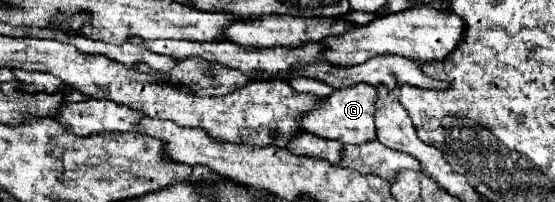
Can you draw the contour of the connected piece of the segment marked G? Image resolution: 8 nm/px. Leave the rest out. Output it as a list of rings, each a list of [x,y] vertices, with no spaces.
[[[360,83],[356,87],[338,89],[332,95],[324,97],[318,109],[312,109],[310,113],[306,113],[306,117],[302,117],[302,129],[306,133],[314,133],[324,139],[336,139],[342,143],[362,145],[366,141],[374,141],[376,139],[376,125],[374,125],[376,99],[378,99],[378,91],[374,89],[374,85]]]

